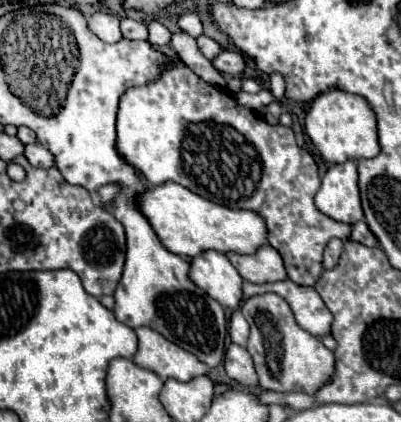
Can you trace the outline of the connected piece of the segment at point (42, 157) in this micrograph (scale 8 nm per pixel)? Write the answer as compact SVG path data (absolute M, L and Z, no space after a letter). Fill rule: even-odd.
M33 143L33 145L25 145L25 153L23 153L25 157L27 157L27 161L33 165L33 167L41 167L41 169L49 169L49 167L53 167L55 163L53 163L53 157L51 157L51 153L43 147L43 145L39 145L39 143Z

